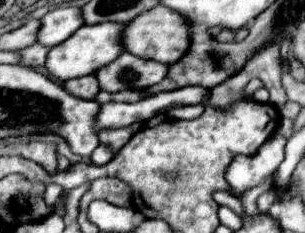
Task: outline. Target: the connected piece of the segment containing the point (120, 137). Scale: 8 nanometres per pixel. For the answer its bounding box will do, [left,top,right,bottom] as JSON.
[99,122,143,153]

